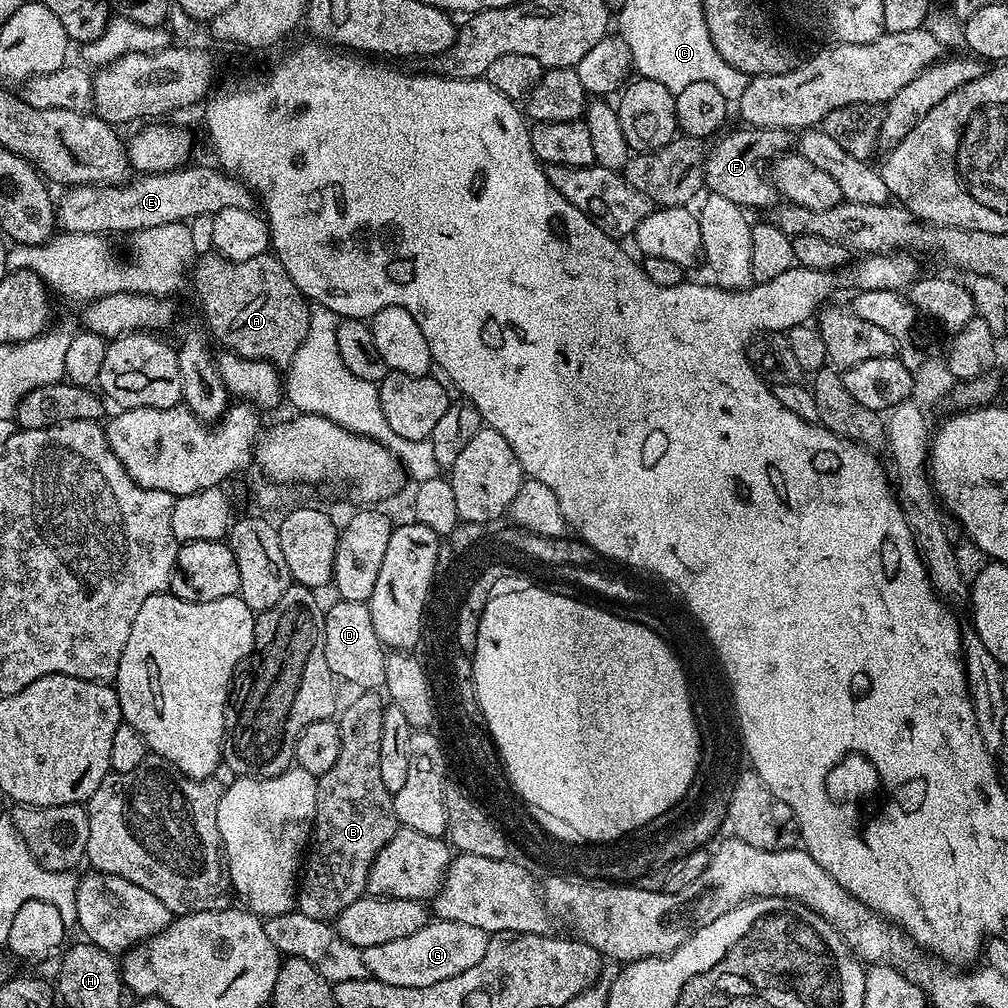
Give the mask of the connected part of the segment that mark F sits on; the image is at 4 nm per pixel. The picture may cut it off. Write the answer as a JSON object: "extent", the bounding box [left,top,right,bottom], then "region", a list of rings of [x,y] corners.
{"extent":[704,126,789,210],"region":[[[740,126],[737,132],[723,136],[719,137],[720,145],[713,152],[711,149],[707,153],[704,162],[704,182],[707,191],[711,194],[722,194],[722,198],[730,198],[730,202],[745,210],[771,209],[777,203],[778,191],[768,171],[777,156],[789,151],[789,129]]]}

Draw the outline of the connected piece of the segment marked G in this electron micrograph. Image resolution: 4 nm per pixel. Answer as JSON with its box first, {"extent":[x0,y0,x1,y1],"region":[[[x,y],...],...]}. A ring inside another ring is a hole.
{"extent":[363,918,489,986],"region":[[[432,918],[415,934],[363,949],[366,970],[372,979],[390,982],[390,986],[434,986],[434,982],[446,982],[446,978],[454,978],[454,974],[462,974],[462,970],[475,966],[486,955],[489,935],[467,922]]]}

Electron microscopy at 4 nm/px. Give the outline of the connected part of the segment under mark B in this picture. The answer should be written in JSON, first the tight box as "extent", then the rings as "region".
{"extent":[296,690,398,922],"region":[[[360,690],[355,695],[345,708],[343,705],[338,716],[342,738],[338,758],[334,766],[330,766],[330,770],[326,770],[326,774],[322,774],[316,781],[316,819],[312,825],[310,847],[302,864],[302,879],[296,893],[298,911],[310,918],[329,922],[335,921],[336,916],[342,914],[346,906],[350,906],[350,902],[365,895],[370,866],[374,858],[378,858],[382,846],[386,846],[386,842],[394,838],[398,827],[393,793],[386,790],[386,785],[382,782],[382,722],[386,700],[376,690]]]}

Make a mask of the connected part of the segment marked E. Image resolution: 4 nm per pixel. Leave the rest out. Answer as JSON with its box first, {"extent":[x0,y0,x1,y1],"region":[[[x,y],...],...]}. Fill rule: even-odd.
{"extent":[56,166,258,234],"region":[[[185,166],[175,168],[172,172],[154,172],[137,175],[131,182],[122,184],[77,184],[69,187],[64,197],[59,197],[56,204],[56,222],[66,232],[95,232],[109,234],[108,232],[128,232],[135,234],[142,230],[150,230],[150,226],[166,226],[189,222],[196,216],[215,216],[217,212],[227,208],[238,210],[253,210],[258,200],[251,188],[243,180],[221,170],[219,167],[192,168]]]}

